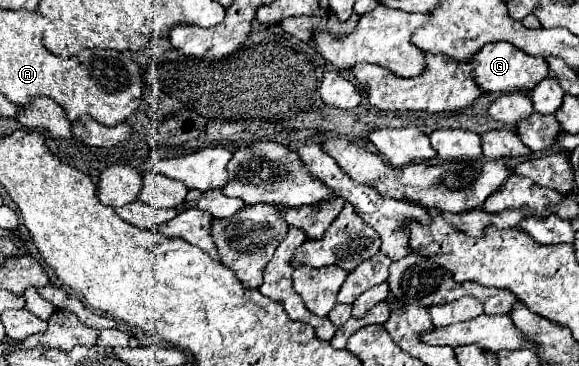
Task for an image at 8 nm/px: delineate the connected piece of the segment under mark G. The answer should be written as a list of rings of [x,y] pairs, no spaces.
[[[487,44],[487,48],[481,48],[479,56],[475,56],[475,60],[471,60],[471,66],[473,66],[473,76],[475,76],[475,80],[483,92],[531,94],[533,88],[541,80],[555,76],[545,58],[527,56],[527,54],[519,52],[517,48],[511,48],[511,44]]]

